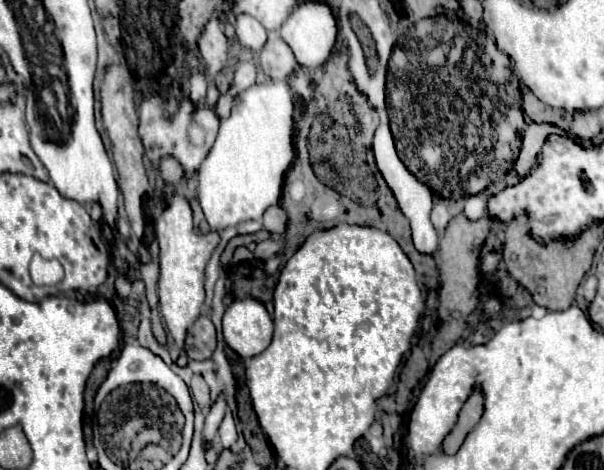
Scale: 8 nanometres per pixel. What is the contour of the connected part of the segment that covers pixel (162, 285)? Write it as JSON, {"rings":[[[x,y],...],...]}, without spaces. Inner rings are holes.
{"rings":[[[171,191],[171,193],[165,193],[165,209],[163,209],[161,221],[157,223],[157,241],[161,249],[161,277],[159,277],[159,291],[157,291],[159,309],[175,343],[183,347],[187,327],[193,325],[193,321],[199,317],[201,305],[205,301],[203,273],[213,249],[219,243],[219,235],[213,231],[207,235],[199,235],[193,227],[193,211],[187,205],[187,197],[183,193]],[[167,273],[171,273],[169,275],[171,281],[165,281]]]}

